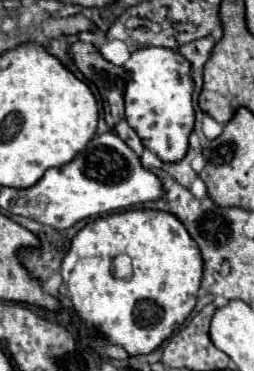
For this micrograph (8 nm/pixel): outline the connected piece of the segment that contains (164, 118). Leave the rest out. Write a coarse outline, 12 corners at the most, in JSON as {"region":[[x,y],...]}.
{"region":[[141,48],[125,120],[163,162],[181,162],[195,128],[191,62]]}

